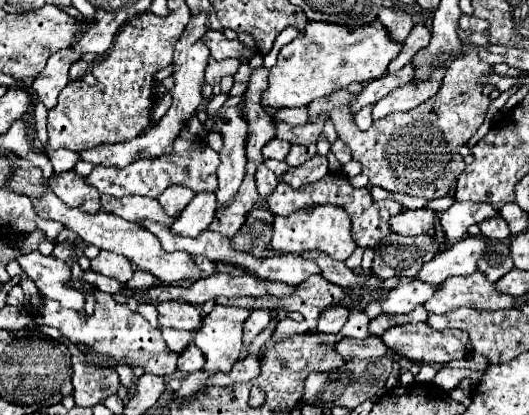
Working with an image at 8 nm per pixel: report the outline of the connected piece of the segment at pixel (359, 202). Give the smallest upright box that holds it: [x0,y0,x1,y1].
[266,173,402,249]

